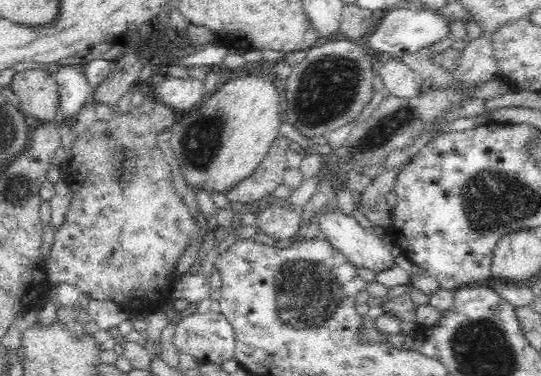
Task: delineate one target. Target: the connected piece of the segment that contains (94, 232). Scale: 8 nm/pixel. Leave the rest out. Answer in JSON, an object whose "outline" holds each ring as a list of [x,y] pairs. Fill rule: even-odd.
{"outline":[[[149,95],[149,97],[143,101],[142,107],[130,108],[127,112],[128,114],[120,112],[117,106],[109,106],[109,108],[113,108],[118,112],[118,115],[114,119],[109,122],[99,120],[93,122],[93,126],[88,128],[83,134],[77,136],[71,144],[73,158],[68,160],[66,182],[71,188],[73,199],[68,207],[68,211],[65,213],[62,226],[54,234],[51,254],[49,254],[46,263],[43,264],[43,271],[51,287],[61,283],[73,284],[77,286],[83,294],[87,294],[90,299],[116,302],[121,305],[123,310],[128,312],[133,312],[137,310],[137,308],[139,308],[139,310],[141,310],[141,308],[143,308],[143,310],[151,310],[151,304],[161,300],[161,298],[157,298],[157,294],[169,292],[170,286],[176,279],[175,269],[182,256],[181,252],[185,251],[190,245],[189,242],[195,240],[195,237],[199,234],[199,226],[197,226],[195,219],[193,219],[189,211],[189,206],[185,204],[183,198],[181,198],[174,189],[171,169],[169,164],[165,162],[164,153],[159,149],[159,146],[157,146],[157,135],[162,132],[162,130],[173,130],[175,122],[177,122],[178,113],[165,105],[165,103],[161,103],[157,97],[152,95]]]}

